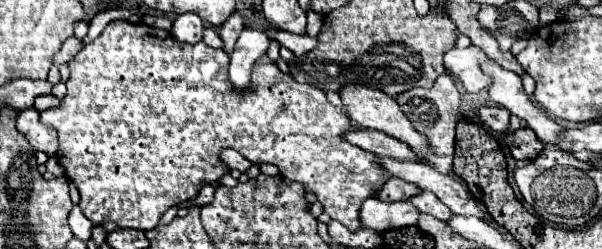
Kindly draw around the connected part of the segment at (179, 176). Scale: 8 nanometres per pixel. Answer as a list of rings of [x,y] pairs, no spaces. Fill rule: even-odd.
[[[116,20],[116,22],[110,22],[104,32],[90,44],[86,44],[78,56],[68,64],[70,68],[70,80],[66,82],[66,88],[68,88],[68,94],[66,98],[62,100],[60,108],[50,108],[46,112],[40,114],[40,120],[48,126],[54,126],[58,130],[58,136],[60,136],[60,150],[58,150],[58,162],[66,168],[66,178],[70,182],[74,182],[80,190],[80,208],[82,208],[82,214],[92,220],[92,224],[102,224],[102,222],[116,222],[120,228],[134,228],[134,230],[152,230],[158,220],[162,218],[162,214],[170,208],[170,206],[176,206],[180,202],[186,202],[190,198],[196,198],[200,188],[206,186],[206,184],[216,184],[226,172],[230,172],[230,168],[220,160],[220,154],[224,148],[234,148],[236,152],[240,152],[246,160],[250,160],[252,164],[276,164],[280,168],[280,174],[294,180],[294,182],[300,182],[304,184],[304,188],[308,192],[314,192],[318,196],[318,200],[324,204],[324,212],[330,214],[330,218],[342,222],[350,232],[358,232],[362,230],[362,224],[360,224],[360,206],[366,198],[372,198],[380,192],[380,188],[392,178],[378,162],[378,158],[370,152],[364,152],[362,148],[350,144],[344,134],[354,130],[356,124],[350,122],[350,118],[338,110],[336,106],[332,106],[328,100],[326,100],[326,92],[320,90],[320,88],[314,88],[312,84],[300,84],[296,82],[290,74],[284,74],[280,72],[280,68],[268,58],[268,56],[262,56],[256,60],[254,68],[252,68],[252,78],[250,78],[250,88],[246,88],[244,92],[236,90],[232,84],[228,84],[228,54],[222,52],[222,50],[214,50],[210,46],[206,46],[204,42],[198,42],[196,46],[190,46],[190,44],[182,44],[178,40],[174,40],[174,36],[166,30],[160,30],[160,28],[150,28],[150,26],[144,26],[144,24],[130,24],[130,22],[124,22],[124,20]]]

